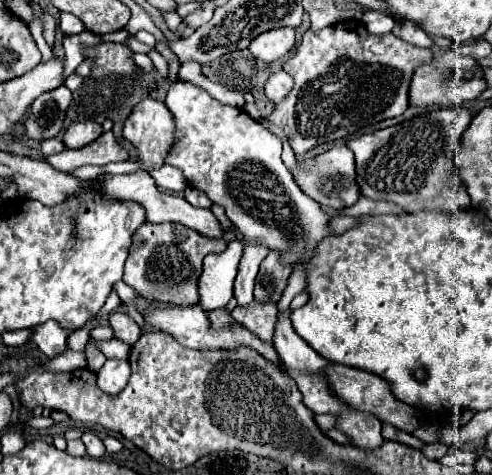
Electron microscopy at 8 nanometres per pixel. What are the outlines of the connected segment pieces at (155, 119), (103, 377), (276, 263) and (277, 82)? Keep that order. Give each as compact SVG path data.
M143 99L141 103L137 103L131 111L131 115L127 117L125 125L123 125L123 137L137 149L137 161L141 165L141 169L151 171L155 167L161 167L169 149L175 143L175 123L173 123L173 115L169 113L169 109L165 107L163 101L157 99Z
M107 359L101 371L97 373L97 385L107 395L117 395L123 391L129 379L129 361L125 359Z
M271 251L263 259L259 267L259 275L255 279L255 301L277 303L283 295L283 289L287 287L289 275L291 275L291 267L281 265L279 253Z
M277 71L265 83L265 95L273 105L279 105L287 97L291 87L293 87L293 79L285 71Z

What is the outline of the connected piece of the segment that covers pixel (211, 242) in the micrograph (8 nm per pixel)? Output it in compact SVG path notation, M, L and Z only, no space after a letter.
M143 223L133 235L133 245L125 261L123 281L147 301L161 301L171 305L197 305L197 281L201 275L203 257L225 249L227 243L223 239L197 235L197 231L191 231L189 227L183 227L179 223Z

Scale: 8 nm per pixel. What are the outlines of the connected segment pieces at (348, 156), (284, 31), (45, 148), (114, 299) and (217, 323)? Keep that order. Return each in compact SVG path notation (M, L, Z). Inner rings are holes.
M335 145L333 149L317 155L315 159L297 161L293 179L303 193L307 193L319 205L335 209L335 211L351 207L361 197L361 191L357 185L357 175L355 175L355 157L347 145Z
M281 27L281 29L265 31L263 35L257 35L251 41L249 51L257 59L271 63L271 61L287 57L293 47L295 47L295 29L293 27Z
M55 137L55 139L49 139L49 141L43 141L43 145L41 145L41 153L45 155L45 157L49 157L49 155L53 155L53 153L59 153L59 151L63 151L65 147L63 147L63 141L61 141L61 137Z
M111 291L111 295L107 297L107 301L105 301L105 305L99 309L99 313L95 315L95 319L101 319L101 317L107 317L113 309L117 309L121 305L121 299L117 297L117 293L115 291Z
M225 309L211 311L211 313L209 313L209 319L211 319L211 323L213 323L213 327L215 327L215 329L221 329L221 327L225 327L227 323L231 323L231 321L233 321L233 319L231 319L231 315L229 315L229 311L225 311Z

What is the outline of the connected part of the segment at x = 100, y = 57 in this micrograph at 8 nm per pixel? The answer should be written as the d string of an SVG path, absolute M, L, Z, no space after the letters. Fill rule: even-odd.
M99 43L93 47L85 47L85 59L93 61L91 75L93 79L105 75L123 75L129 77L137 71L133 63L133 51L125 43Z

